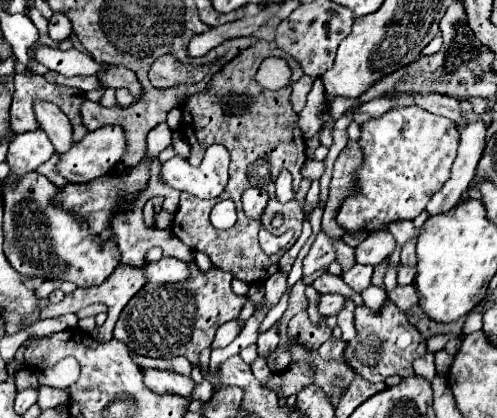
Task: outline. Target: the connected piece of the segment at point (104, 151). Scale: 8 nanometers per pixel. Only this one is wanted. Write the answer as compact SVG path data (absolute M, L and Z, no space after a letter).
M104 126L88 132L60 156L58 172L74 184L106 176L124 156L124 128Z

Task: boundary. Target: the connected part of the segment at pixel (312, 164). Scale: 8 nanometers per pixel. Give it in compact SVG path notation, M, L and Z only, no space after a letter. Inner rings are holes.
M308 160L308 162L304 164L304 168L302 168L302 178L318 180L318 178L322 176L322 172L324 172L322 162L318 162L318 160Z

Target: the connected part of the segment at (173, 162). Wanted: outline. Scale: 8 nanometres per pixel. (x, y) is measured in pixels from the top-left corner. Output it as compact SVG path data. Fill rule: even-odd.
M221 144L208 147L198 168L190 166L186 158L174 156L160 166L160 178L164 184L196 194L198 198L210 200L219 196L228 182L228 150Z

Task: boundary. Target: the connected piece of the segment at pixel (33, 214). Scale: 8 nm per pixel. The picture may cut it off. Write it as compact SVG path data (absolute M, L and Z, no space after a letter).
M36 170L24 176L10 172L8 178L2 180L2 186L4 254L22 276L40 280L60 278L70 280L76 286L94 286L102 284L120 264L116 240L100 240L100 236L88 232L84 220L78 222L76 216L64 212L64 208L52 208L52 196L56 196L58 186L54 186L46 176Z

